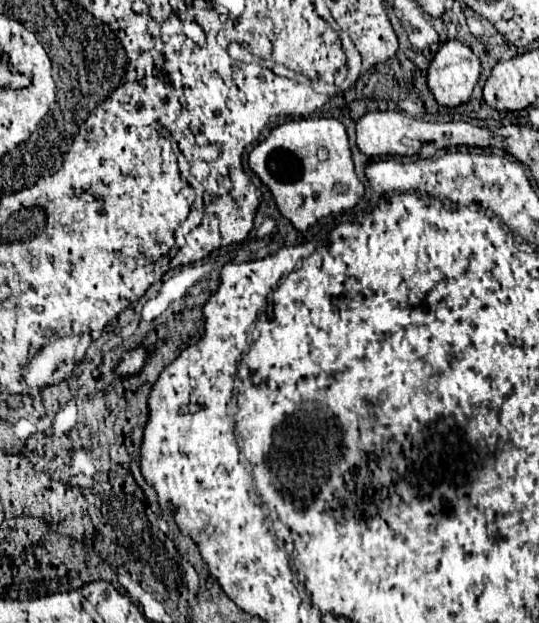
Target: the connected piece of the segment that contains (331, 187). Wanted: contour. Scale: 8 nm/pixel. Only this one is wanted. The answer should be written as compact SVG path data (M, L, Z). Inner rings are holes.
M327 117L299 119L299 121L287 121L283 125L277 125L265 141L253 147L253 151L249 153L249 167L263 181L263 185L269 187L277 209L285 219L293 223L297 231L307 231L321 217L339 213L343 209L351 209L353 205L357 205L357 201L363 197L365 191L363 183L355 175L345 127L337 119L327 119Z

